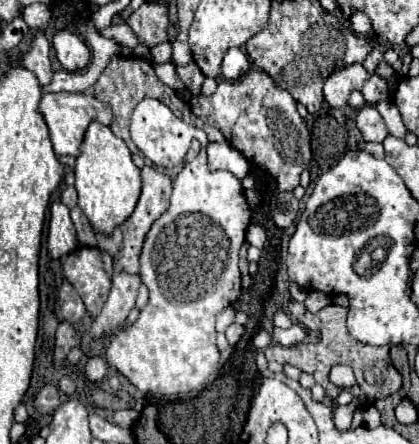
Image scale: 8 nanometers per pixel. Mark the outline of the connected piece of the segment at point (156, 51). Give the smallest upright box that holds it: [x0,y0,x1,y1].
[151,44,171,64]

